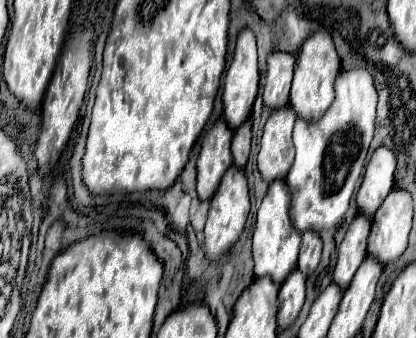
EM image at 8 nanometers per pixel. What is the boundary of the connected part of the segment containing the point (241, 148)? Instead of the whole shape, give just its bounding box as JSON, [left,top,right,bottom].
[231,121,251,169]

